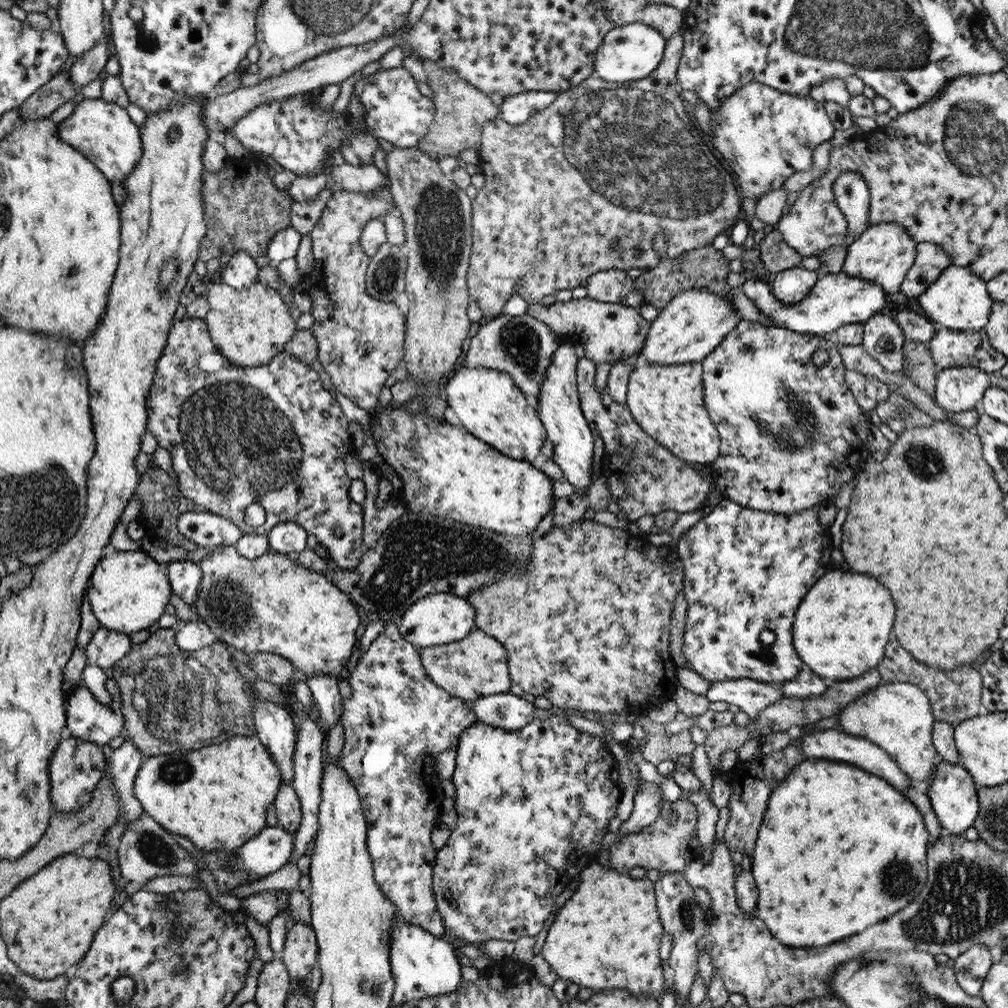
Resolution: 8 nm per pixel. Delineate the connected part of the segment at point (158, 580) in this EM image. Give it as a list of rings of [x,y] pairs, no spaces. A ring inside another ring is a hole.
[[[143,550],[111,551],[97,563],[90,579],[88,600],[100,627],[127,633],[147,630],[164,615],[170,598],[170,584],[158,562],[148,558]]]

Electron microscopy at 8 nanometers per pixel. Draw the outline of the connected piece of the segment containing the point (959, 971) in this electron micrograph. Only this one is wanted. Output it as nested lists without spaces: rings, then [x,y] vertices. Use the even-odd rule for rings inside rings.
[[[976,944],[955,958],[954,976],[969,995],[980,996],[984,978],[996,959],[996,951]]]

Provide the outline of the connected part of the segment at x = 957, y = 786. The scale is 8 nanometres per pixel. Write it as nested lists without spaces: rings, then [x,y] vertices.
[[[940,761],[935,771],[934,780],[925,788],[925,793],[930,799],[932,807],[945,833],[962,835],[968,828],[974,826],[974,820],[978,816],[980,804],[976,784],[972,776],[962,765],[952,765]]]

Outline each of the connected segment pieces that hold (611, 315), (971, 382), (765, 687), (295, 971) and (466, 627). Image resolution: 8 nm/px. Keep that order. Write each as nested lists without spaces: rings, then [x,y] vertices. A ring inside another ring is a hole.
[[[585,297],[580,300],[555,301],[548,306],[540,302],[529,304],[527,314],[546,324],[556,335],[571,337],[577,341],[584,347],[586,358],[596,365],[612,366],[614,362],[626,362],[635,369],[643,363],[640,352],[644,348],[644,340],[650,331],[651,322],[640,315],[637,307]]]
[[[973,366],[939,369],[934,401],[947,412],[978,409],[986,388],[991,384],[988,373]]]
[[[749,678],[732,679],[711,683],[706,692],[710,702],[723,702],[736,704],[739,710],[743,710],[756,719],[760,712],[771,704],[777,703],[783,694],[778,685],[758,682]]]
[[[294,921],[292,928],[287,931],[283,952],[281,959],[289,970],[292,983],[302,981],[316,966],[316,954],[320,954],[313,926]]]
[[[437,592],[426,595],[409,606],[402,615],[399,633],[414,646],[423,649],[462,640],[475,628],[476,609],[470,601],[458,595]]]

